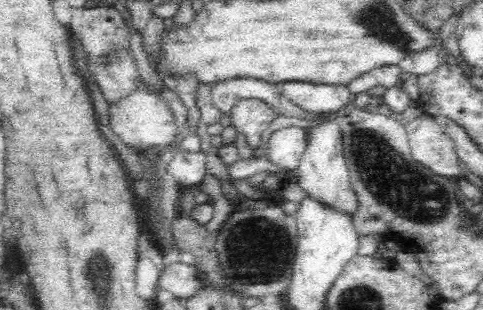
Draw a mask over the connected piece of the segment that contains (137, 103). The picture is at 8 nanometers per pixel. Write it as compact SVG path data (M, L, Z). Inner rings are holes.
M136 88L118 97L116 102L108 104L108 128L118 135L128 146L137 150L153 146L163 147L173 144L177 139L174 128L174 118L170 108L161 96L153 93L148 88Z

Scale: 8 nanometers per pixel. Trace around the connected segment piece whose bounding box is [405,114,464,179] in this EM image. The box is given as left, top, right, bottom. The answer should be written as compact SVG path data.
M423 114L414 121L408 122L405 125L405 129L409 138L409 147L416 162L419 162L423 167L429 168L438 177L445 176L462 179L464 170L460 169L458 165L460 160L453 142L449 136L442 132L436 122L432 121L426 114Z

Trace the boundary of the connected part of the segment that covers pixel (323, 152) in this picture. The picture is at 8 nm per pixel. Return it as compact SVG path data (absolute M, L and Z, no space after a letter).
M334 121L324 122L324 124L309 127L309 130L311 139L308 142L308 150L304 152L302 162L297 167L298 180L296 182L304 189L310 200L322 208L337 212L354 223L356 216L360 214L360 201L351 183L337 124Z

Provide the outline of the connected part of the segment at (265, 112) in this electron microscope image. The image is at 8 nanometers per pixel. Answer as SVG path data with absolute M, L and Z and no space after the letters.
M254 96L236 100L230 108L232 124L245 135L247 143L252 149L261 146L264 130L277 117L277 113L268 102Z

